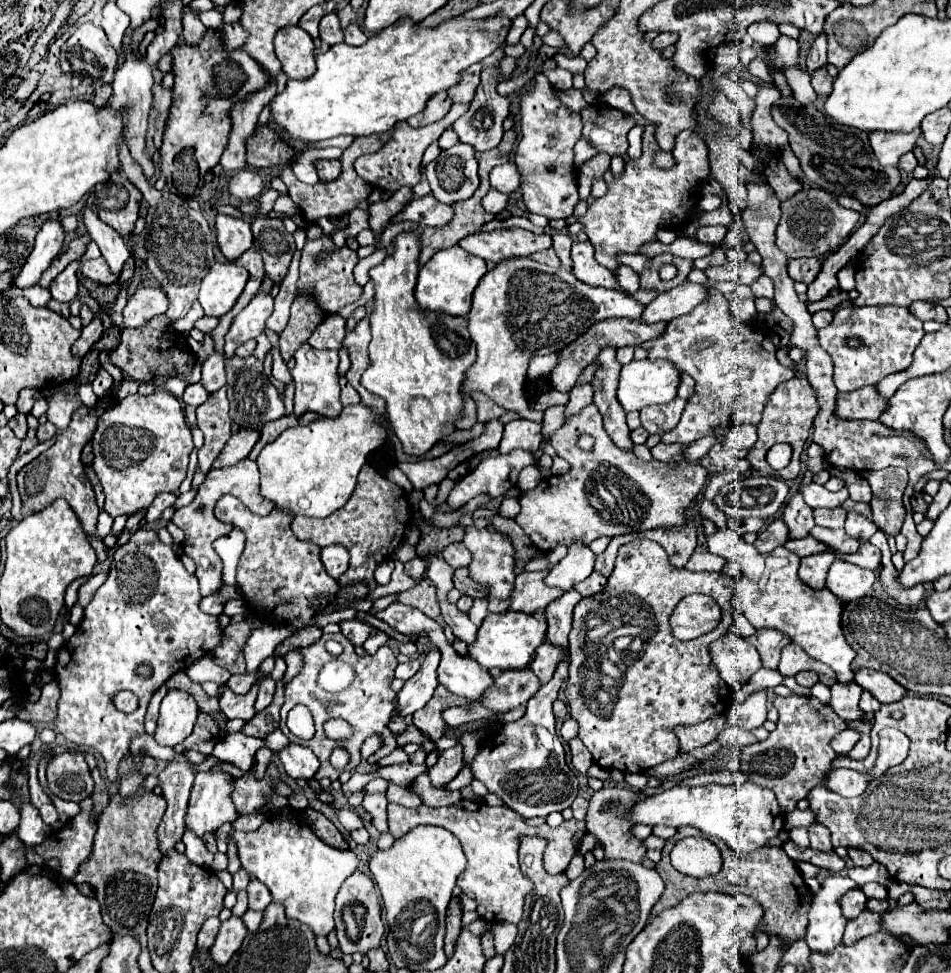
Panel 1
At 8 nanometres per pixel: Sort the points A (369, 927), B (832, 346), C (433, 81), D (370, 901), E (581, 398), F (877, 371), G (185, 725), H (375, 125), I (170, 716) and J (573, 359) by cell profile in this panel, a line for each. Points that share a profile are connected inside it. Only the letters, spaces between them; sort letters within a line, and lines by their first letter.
A D
B F
C H
E
G I
J

